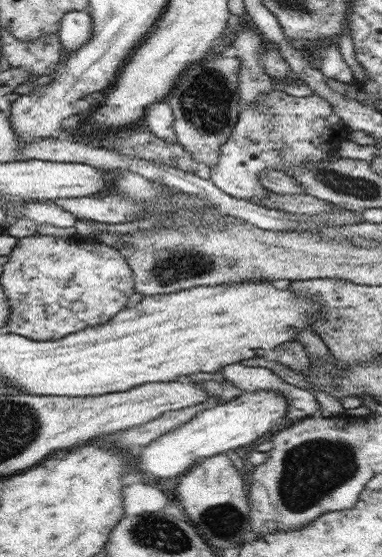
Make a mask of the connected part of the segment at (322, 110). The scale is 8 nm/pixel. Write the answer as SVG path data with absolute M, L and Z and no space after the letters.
M281 82L277 90L259 96L255 104L249 104L249 108L241 110L227 142L219 150L217 166L210 168L210 180L232 197L251 200L259 204L263 197L271 193L259 183L259 173L263 169L279 169L285 172L287 167L305 165L305 161L323 161L329 158L331 152L336 152L340 144L348 138L349 130L345 123L333 112L331 104L325 98L315 94L305 97L291 96L285 92L283 82Z

